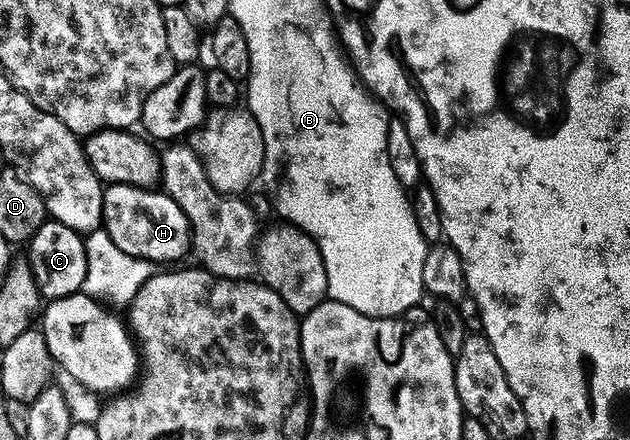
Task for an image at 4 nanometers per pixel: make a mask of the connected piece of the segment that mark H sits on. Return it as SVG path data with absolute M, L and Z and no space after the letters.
M106 184L101 195L101 219L104 231L111 235L115 247L119 247L119 251L127 251L127 255L135 255L154 263L177 263L184 253L190 252L187 215L183 215L175 199L156 188L141 189L137 185Z

